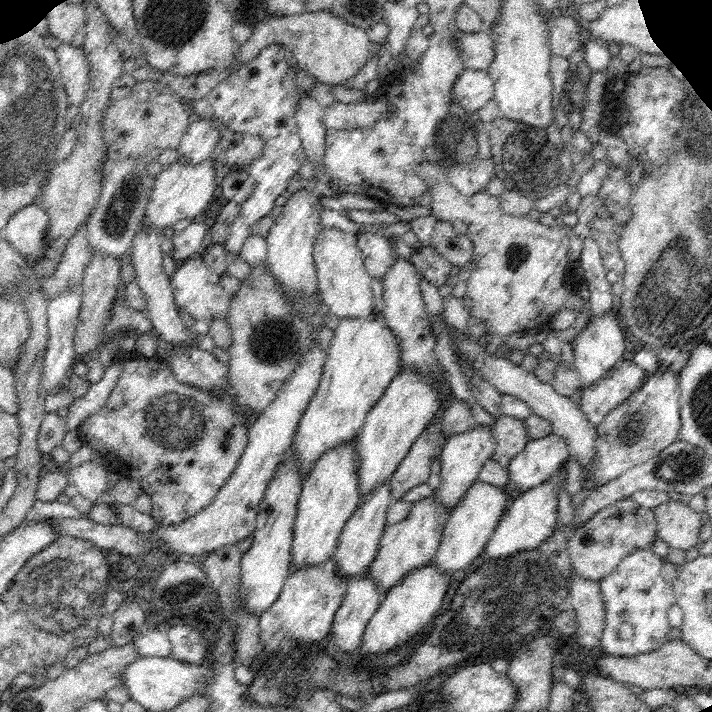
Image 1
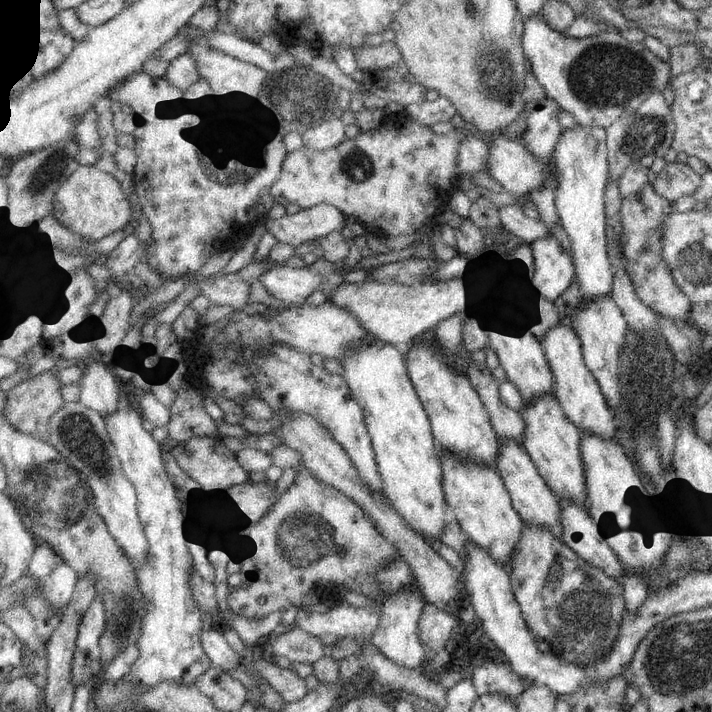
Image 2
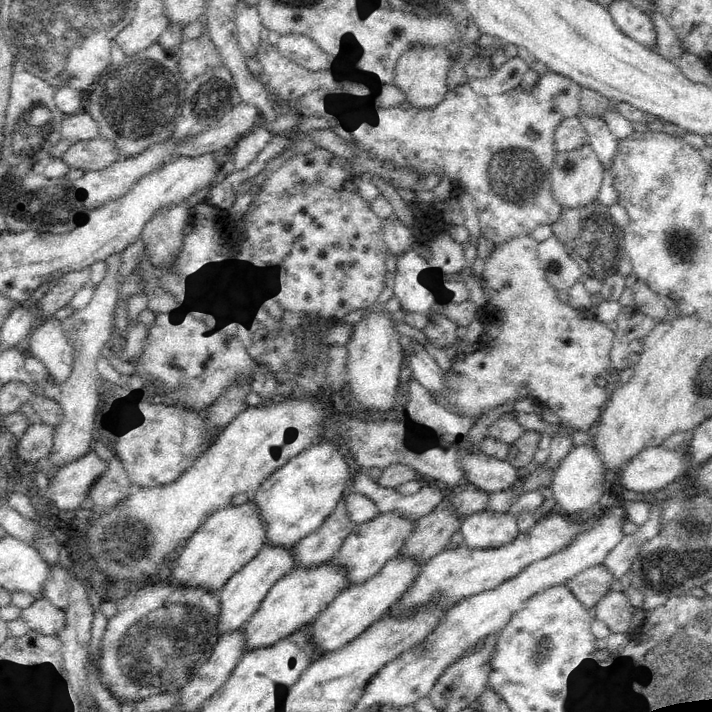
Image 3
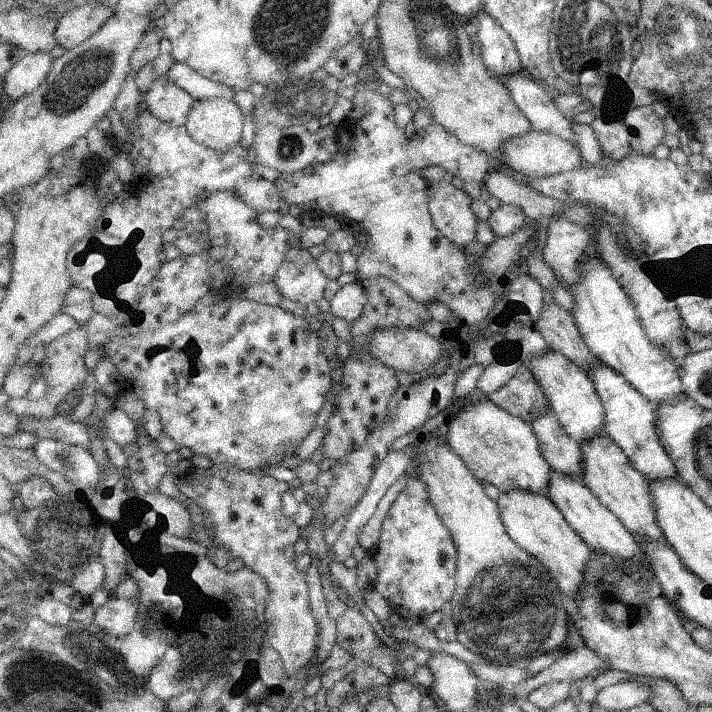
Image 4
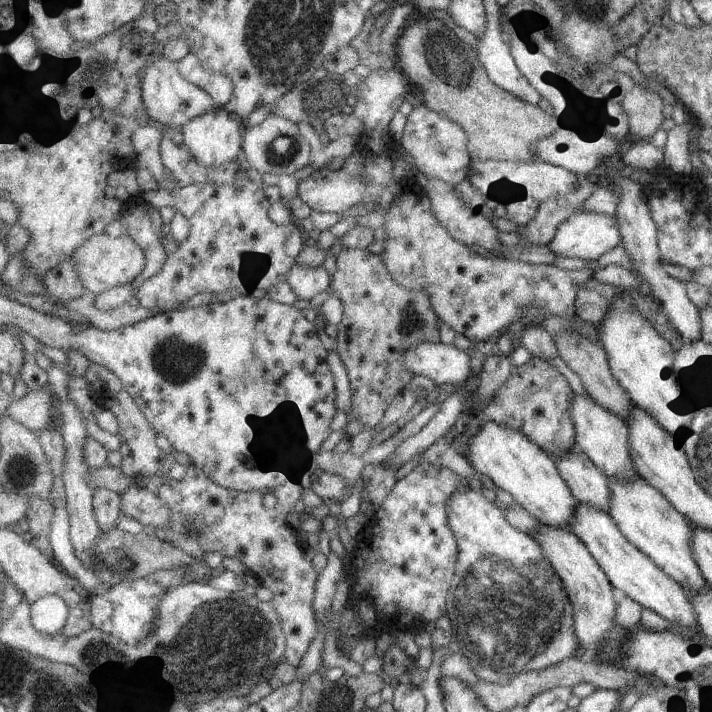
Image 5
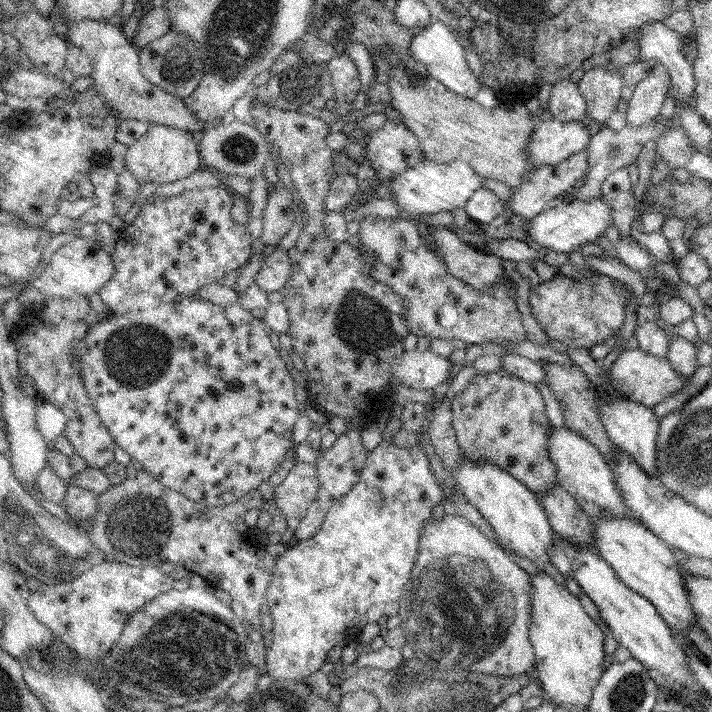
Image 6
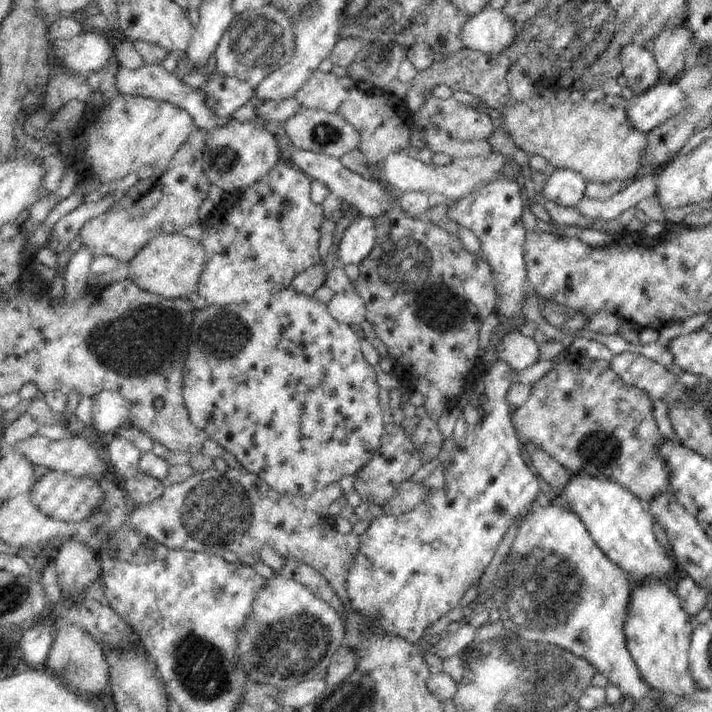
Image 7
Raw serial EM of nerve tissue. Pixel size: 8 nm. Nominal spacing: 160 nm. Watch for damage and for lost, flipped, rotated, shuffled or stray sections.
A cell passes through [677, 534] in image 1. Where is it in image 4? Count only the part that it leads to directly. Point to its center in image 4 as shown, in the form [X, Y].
[646, 127]

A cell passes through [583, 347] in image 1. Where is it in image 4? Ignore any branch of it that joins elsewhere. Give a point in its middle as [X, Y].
[538, 154]

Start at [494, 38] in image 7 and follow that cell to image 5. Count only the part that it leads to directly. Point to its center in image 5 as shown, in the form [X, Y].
[494, 53]

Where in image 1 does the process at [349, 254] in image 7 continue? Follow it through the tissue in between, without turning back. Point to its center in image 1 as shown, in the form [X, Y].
[376, 252]

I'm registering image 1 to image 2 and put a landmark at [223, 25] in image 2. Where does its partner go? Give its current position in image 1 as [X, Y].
[552, 58]

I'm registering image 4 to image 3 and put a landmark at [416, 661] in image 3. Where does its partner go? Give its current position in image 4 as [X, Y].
[666, 339]

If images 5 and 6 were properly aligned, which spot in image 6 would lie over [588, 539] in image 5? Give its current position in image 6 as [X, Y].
[541, 541]

